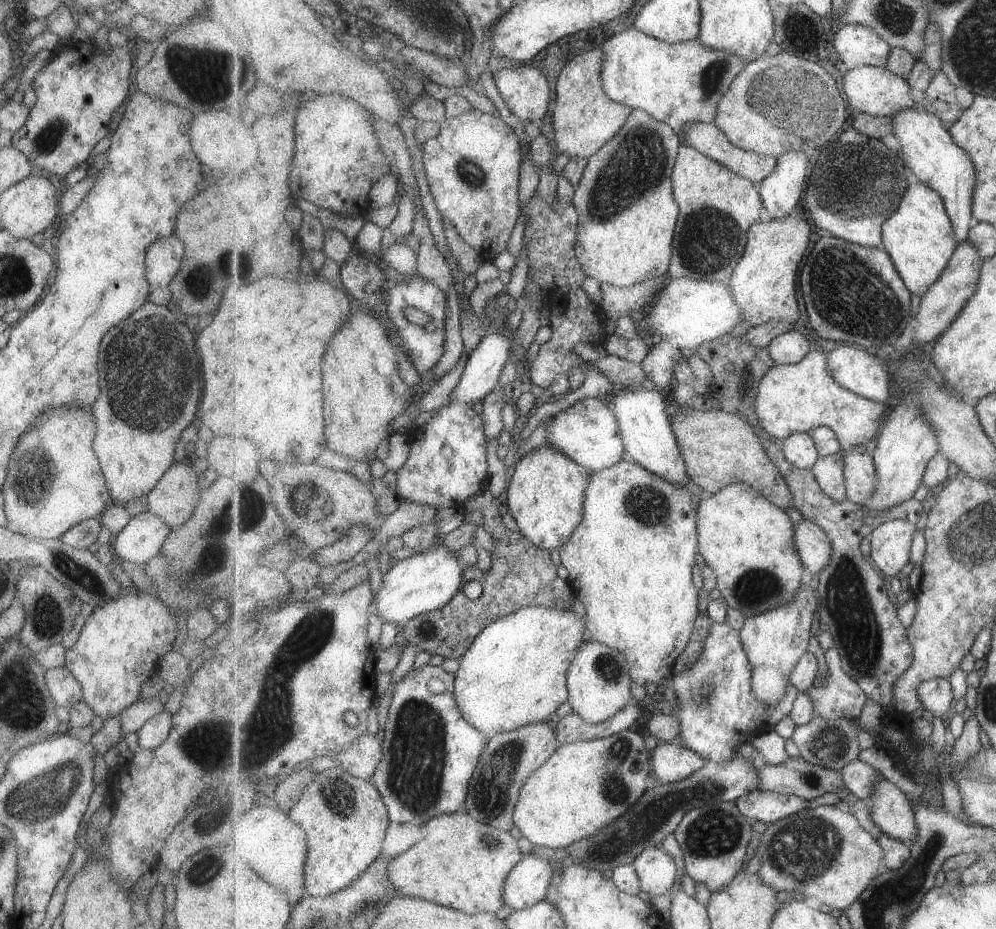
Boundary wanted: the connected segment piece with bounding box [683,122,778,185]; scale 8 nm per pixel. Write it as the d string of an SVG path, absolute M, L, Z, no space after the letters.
M692 122L683 128L685 144L700 150L713 160L723 163L727 168L761 184L773 172L777 159L771 155L760 155L735 146L729 137L713 123Z

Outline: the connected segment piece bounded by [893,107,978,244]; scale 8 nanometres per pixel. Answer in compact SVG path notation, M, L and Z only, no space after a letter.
M920 107L903 109L894 116L893 134L900 142L900 153L909 173L913 173L920 183L933 187L942 194L959 244L969 238L975 223L972 206L978 185L977 169L971 155L955 142L941 121L942 116L922 111Z

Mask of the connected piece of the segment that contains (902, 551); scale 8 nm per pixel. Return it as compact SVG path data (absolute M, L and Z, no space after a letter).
M905 519L894 521L884 520L875 530L871 537L871 557L876 568L887 576L896 576L902 572L904 566L909 563L909 554L911 554L911 544L913 544L913 532L918 526Z

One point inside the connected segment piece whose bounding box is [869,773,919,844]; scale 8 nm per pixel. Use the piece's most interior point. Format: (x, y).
(891, 810)

